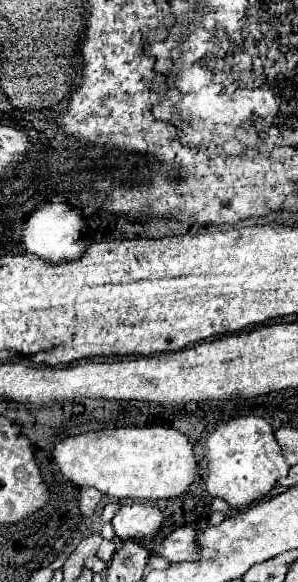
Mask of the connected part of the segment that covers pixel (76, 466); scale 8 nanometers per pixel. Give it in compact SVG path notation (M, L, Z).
M104 428L60 440L52 458L64 478L78 486L92 486L112 498L160 500L174 498L188 490L198 474L196 458L188 438L174 428Z

